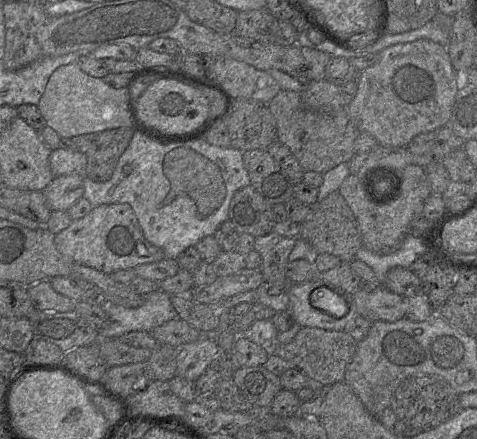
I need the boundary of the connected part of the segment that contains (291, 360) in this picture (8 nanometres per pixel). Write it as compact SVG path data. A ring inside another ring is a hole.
M301 327L294 339L287 344L278 344L276 338L276 344L271 346L271 353L299 369L308 378L320 382L325 387L330 387L344 381L346 368L354 357L357 343L345 331Z

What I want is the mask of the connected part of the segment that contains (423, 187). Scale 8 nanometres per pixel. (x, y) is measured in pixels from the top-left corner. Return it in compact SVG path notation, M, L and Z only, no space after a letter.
M407 165L400 173L390 171L398 182L398 198L392 202L377 202L369 194L372 179L349 174L338 191L342 194L360 226L362 247L377 254L390 254L399 249L407 236L409 224L423 215L425 201L432 194L424 166Z

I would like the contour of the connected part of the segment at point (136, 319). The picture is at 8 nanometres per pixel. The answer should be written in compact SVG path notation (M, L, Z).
M157 289L144 297L142 305L126 308L107 305L108 325L97 329L100 337L115 338L132 331L151 332L154 328L177 317L171 296Z

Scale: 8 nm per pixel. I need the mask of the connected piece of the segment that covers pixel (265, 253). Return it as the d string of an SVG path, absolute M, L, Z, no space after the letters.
M275 232L255 238L254 250L262 258L260 272L264 280L287 282L286 266L297 238L288 238Z

